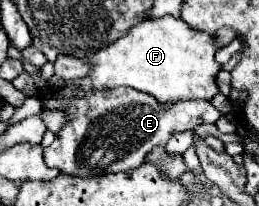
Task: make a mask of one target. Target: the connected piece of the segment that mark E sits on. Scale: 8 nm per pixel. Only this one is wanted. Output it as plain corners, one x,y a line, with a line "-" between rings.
83,85
87,95
75,97
73,91
65,91
65,111
69,113
69,123
57,133
53,145
43,149
43,157
47,167
57,167
65,175
109,175
119,171
129,171
139,167
145,161
145,155
157,147
165,145
171,135
193,131
199,123
215,123
221,113
209,103
201,99
179,101
169,105
167,109
147,93
135,89
103,89
95,91
89,85

